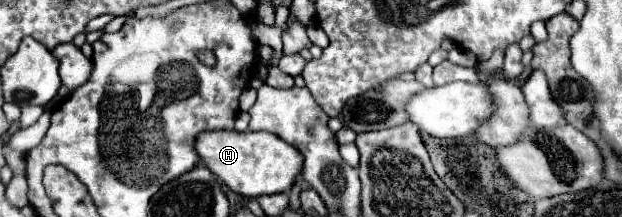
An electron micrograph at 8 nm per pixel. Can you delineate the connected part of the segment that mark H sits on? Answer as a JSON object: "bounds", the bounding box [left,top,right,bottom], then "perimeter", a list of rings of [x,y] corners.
{"bounds":[197,132,303,198],"perimeter":[[[205,132],[197,138],[197,154],[223,184],[247,198],[289,192],[303,170],[301,152],[269,132]]]}

